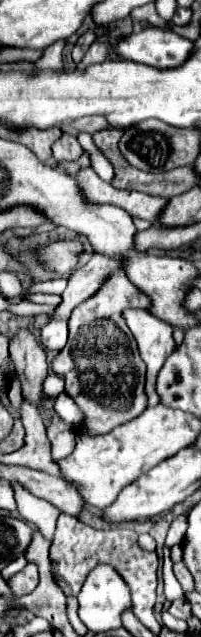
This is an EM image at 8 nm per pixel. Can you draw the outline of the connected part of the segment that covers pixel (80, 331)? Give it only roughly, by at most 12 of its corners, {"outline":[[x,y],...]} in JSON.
{"outline":[[117,271],[71,313],[51,365],[109,433],[147,407],[145,365],[121,317],[147,297]]}

